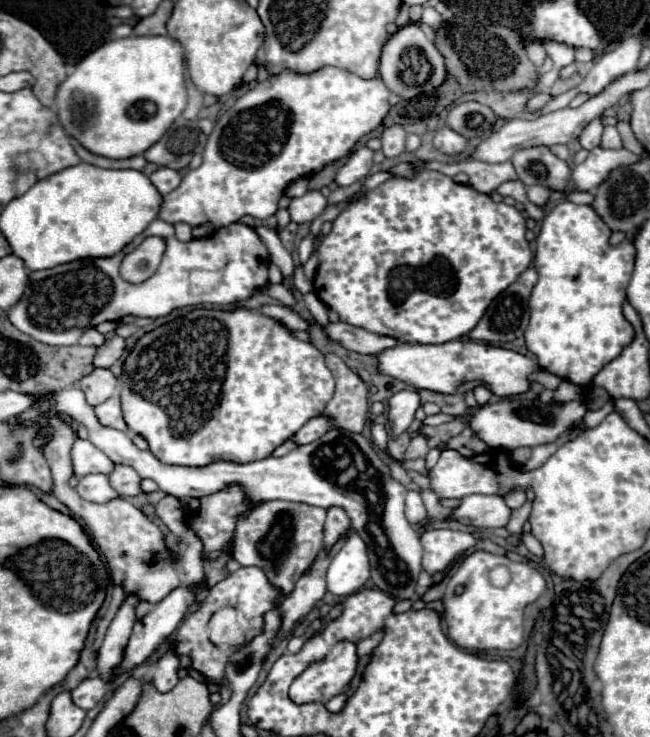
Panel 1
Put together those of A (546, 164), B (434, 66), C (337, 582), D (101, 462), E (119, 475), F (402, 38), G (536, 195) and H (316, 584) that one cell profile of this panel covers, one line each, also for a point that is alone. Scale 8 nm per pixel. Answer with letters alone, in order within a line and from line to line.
A
B F
C
D
E
G
H

